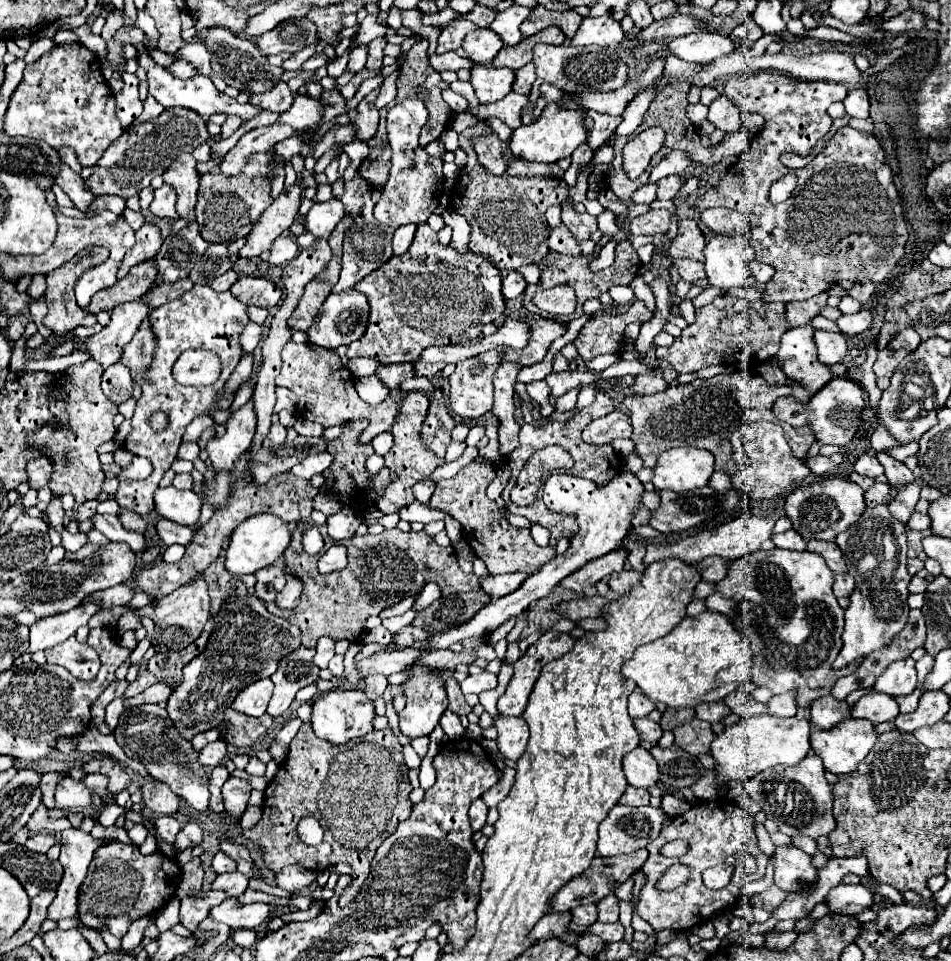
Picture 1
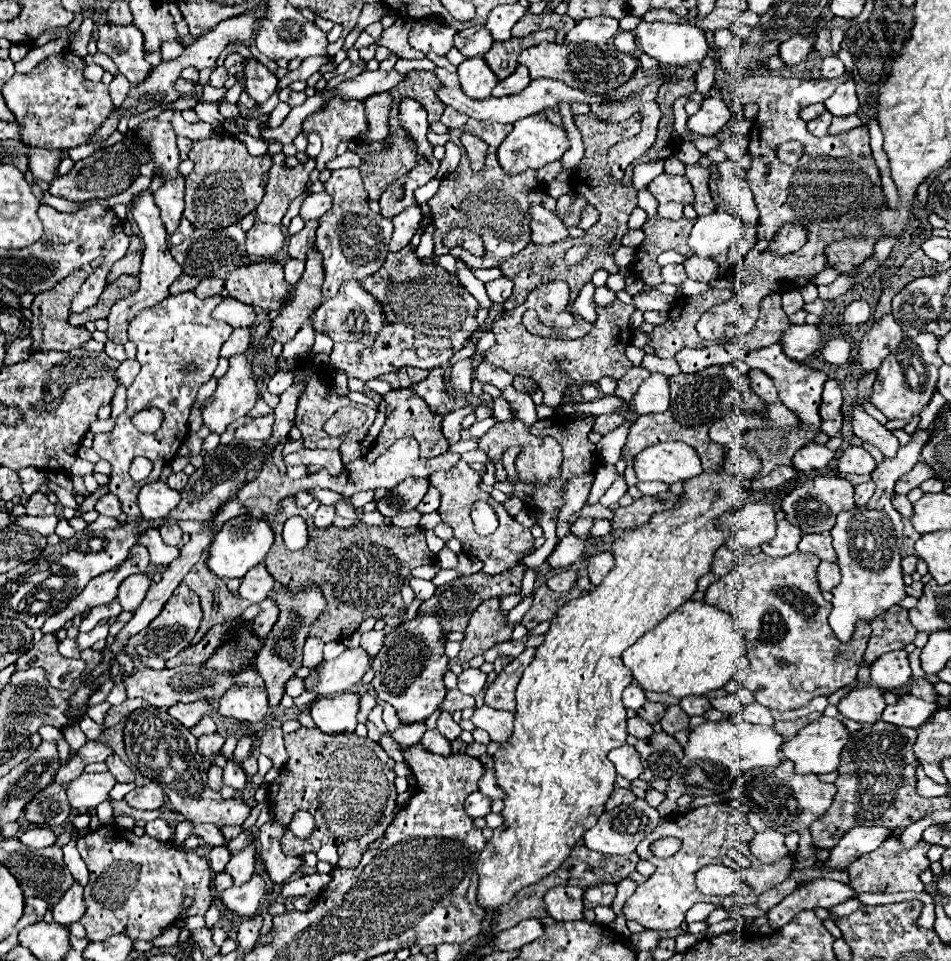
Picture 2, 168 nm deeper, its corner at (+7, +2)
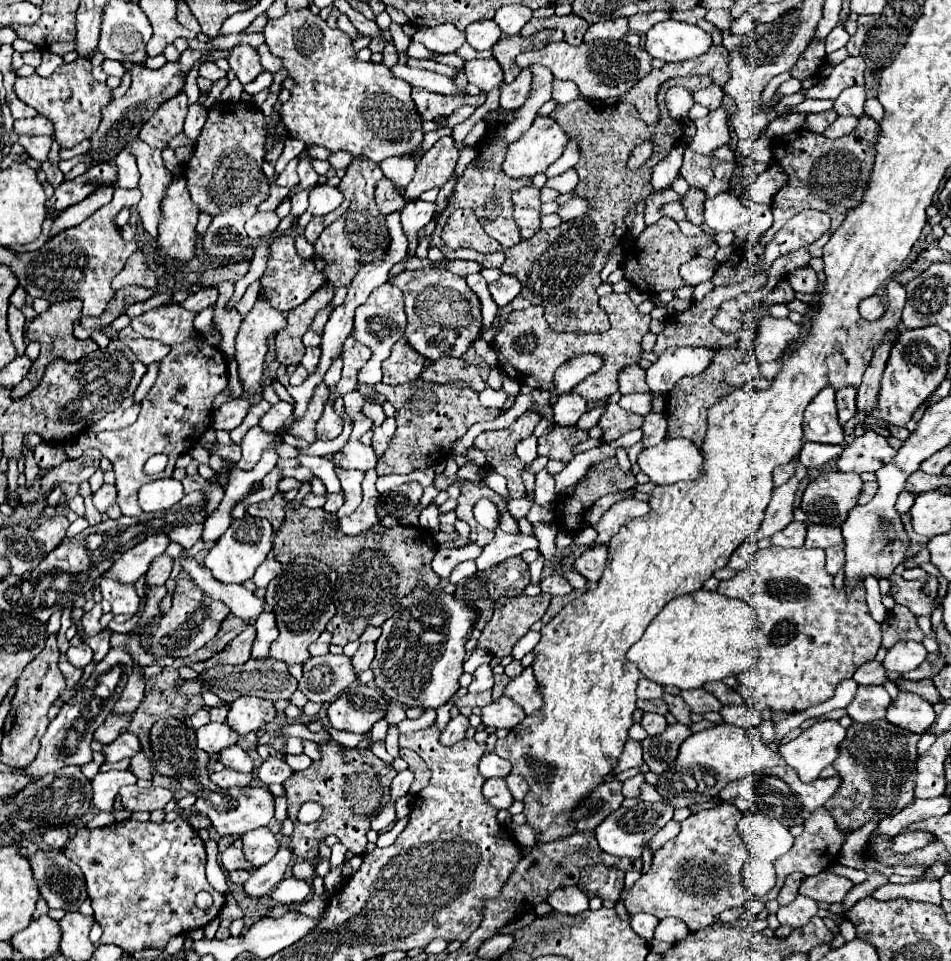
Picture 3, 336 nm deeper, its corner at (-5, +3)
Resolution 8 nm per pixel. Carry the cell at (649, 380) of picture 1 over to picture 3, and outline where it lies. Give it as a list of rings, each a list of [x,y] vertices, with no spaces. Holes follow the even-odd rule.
[[[629,365],[629,367],[621,369],[617,379],[619,379],[619,393],[621,395],[649,391],[647,383],[645,383],[645,369],[641,369],[639,365]]]

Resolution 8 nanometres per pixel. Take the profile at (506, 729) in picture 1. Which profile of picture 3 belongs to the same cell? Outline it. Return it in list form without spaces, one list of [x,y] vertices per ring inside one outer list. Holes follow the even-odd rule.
[[[501,695],[497,701],[481,709],[481,719],[485,725],[491,725],[495,729],[513,729],[519,721],[523,721],[525,713],[521,705],[511,701],[509,697]]]

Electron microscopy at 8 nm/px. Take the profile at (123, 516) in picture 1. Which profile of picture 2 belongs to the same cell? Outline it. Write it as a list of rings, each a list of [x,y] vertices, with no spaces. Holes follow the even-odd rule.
[[[113,494],[103,496],[103,498],[95,504],[95,510],[97,510],[99,514],[103,514],[103,516],[111,516],[111,518],[119,518],[119,516],[123,514],[123,510],[121,510],[121,502],[119,502]]]

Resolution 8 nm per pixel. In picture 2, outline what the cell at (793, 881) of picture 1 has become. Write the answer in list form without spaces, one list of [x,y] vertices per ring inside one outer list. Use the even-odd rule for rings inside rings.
[[[767,830],[761,834],[755,834],[755,838],[751,840],[751,852],[755,858],[759,858],[765,864],[775,864],[783,858],[789,856],[787,846],[783,844],[783,834],[775,832],[775,830]]]

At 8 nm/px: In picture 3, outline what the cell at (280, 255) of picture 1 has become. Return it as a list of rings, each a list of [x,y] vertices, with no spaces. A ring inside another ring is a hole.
[[[257,211],[247,223],[245,223],[245,231],[251,239],[261,239],[271,235],[279,225],[279,217],[271,211],[271,213],[261,213]]]

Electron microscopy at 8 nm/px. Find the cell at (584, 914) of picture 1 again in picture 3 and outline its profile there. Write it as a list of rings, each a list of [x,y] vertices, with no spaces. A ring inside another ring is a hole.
[[[563,887],[563,889],[555,889],[549,897],[547,903],[559,911],[559,913],[569,913],[569,915],[577,915],[583,913],[585,909],[589,909],[587,903],[587,895],[583,895],[579,891],[579,887]]]

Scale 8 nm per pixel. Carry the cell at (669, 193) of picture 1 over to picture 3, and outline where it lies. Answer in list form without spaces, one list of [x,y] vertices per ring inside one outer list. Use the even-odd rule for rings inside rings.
[[[691,187],[689,193],[681,199],[681,203],[687,211],[687,221],[691,221],[695,225],[703,225],[703,201],[705,201],[705,193],[701,189]]]

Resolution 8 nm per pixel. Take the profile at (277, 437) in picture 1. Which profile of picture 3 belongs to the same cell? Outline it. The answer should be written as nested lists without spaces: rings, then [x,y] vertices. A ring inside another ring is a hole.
[[[279,401],[277,405],[273,405],[265,415],[263,419],[259,421],[259,425],[265,429],[265,431],[279,431],[283,425],[285,425],[285,419],[293,413],[293,405],[285,403],[285,401]]]

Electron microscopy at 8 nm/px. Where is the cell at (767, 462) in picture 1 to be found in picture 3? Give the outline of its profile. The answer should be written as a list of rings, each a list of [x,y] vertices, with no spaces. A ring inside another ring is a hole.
[[[787,463],[787,465],[783,465],[783,467],[777,467],[777,469],[773,471],[773,483],[775,483],[775,487],[787,483],[787,481],[793,477],[793,473],[795,473],[793,463]]]

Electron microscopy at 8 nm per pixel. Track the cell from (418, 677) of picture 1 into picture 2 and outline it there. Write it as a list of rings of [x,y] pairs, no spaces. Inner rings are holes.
[[[435,616],[415,618],[393,628],[385,638],[385,646],[373,660],[373,688],[377,698],[389,702],[397,710],[401,724],[425,722],[445,698],[447,688],[443,684],[443,676],[447,672],[449,658],[443,652],[443,638],[445,636]]]

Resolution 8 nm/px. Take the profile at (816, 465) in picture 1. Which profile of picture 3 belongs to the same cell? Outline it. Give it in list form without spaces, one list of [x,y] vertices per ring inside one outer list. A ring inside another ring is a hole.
[[[803,443],[799,453],[799,463],[805,467],[821,467],[827,461],[839,457],[843,451],[841,445],[823,445],[823,443]]]

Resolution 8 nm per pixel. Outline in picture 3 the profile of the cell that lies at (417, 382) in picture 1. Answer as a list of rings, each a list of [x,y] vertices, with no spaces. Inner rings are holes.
[[[385,283],[377,287],[371,297],[355,311],[355,339],[369,345],[373,351],[373,357],[369,361],[369,367],[363,367],[357,377],[357,389],[361,385],[375,385],[381,381],[381,363],[387,359],[387,353],[391,351],[391,345],[399,341],[405,333],[407,317],[405,317],[405,305],[403,305],[403,293],[391,285]]]

